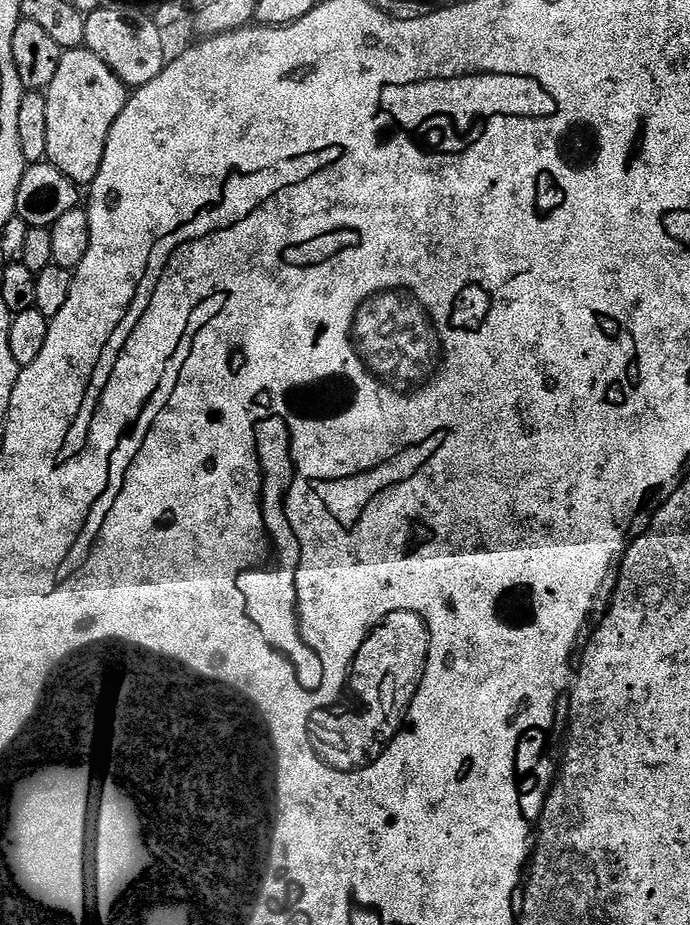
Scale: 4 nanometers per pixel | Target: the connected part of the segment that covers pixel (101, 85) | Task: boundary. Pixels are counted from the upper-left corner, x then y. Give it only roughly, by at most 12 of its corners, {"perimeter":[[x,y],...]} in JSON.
{"perimeter":[[67,49],[46,90],[47,163],[98,178],[129,89]]}

